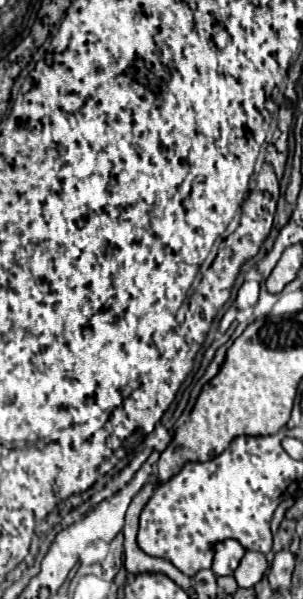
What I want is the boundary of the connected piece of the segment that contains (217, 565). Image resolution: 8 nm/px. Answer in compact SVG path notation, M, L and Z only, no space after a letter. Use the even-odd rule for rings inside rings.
M225 540L215 546L215 558L213 558L212 571L219 576L233 575L235 568L239 566L241 558L245 554L245 548L237 540Z

